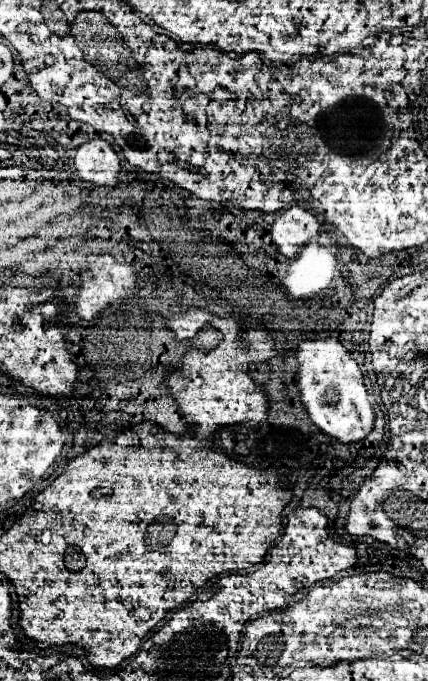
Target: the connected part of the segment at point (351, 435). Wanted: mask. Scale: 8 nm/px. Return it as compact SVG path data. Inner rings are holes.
M336 338L304 340L298 344L296 358L300 364L298 386L302 402L312 422L342 444L362 442L374 430L374 410L368 402L364 376L350 352Z

